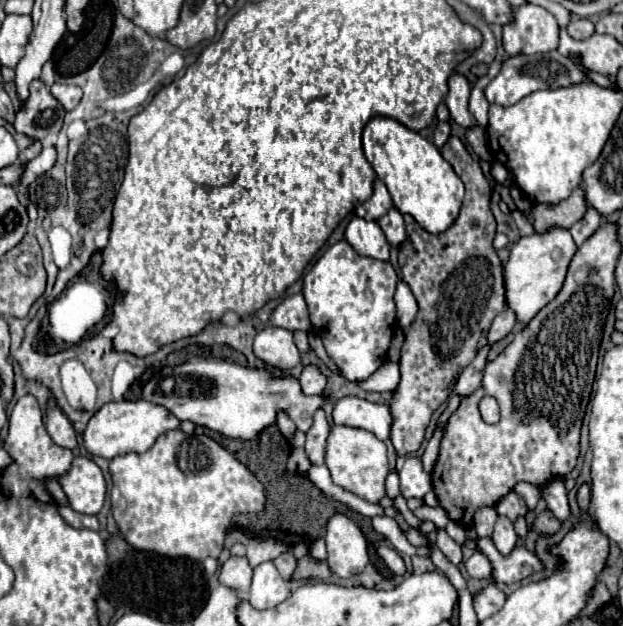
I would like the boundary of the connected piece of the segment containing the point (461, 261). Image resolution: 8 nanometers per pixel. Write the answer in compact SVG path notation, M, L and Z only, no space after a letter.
M451 136L441 154L463 180L465 200L453 226L441 234L429 234L413 216L405 216L409 238L399 250L401 280L413 290L419 312L405 332L399 362L401 382L391 400L391 440L401 456L413 454L421 446L431 414L449 398L463 368L485 346L493 318L507 306L503 300L503 266L493 248L495 218L489 208L489 180L459 138Z

